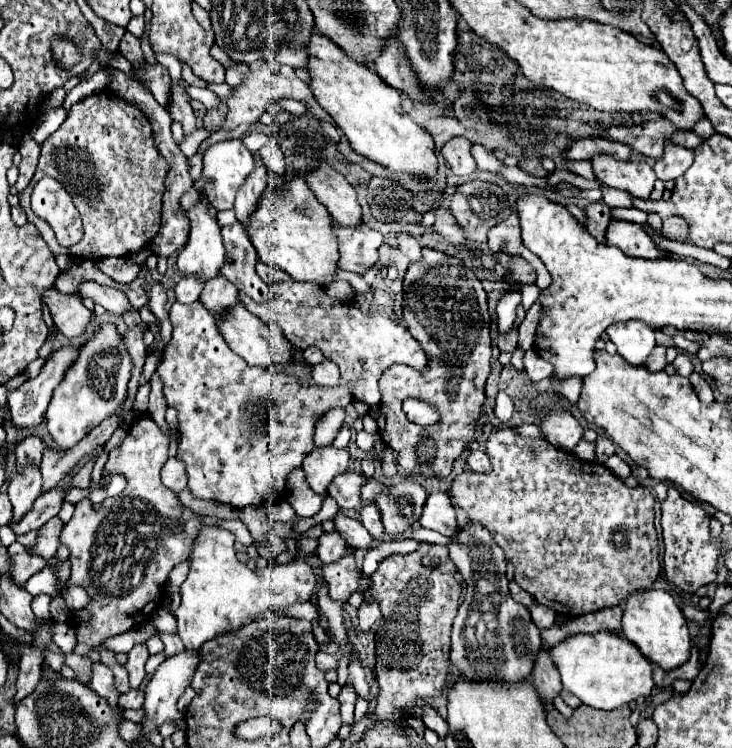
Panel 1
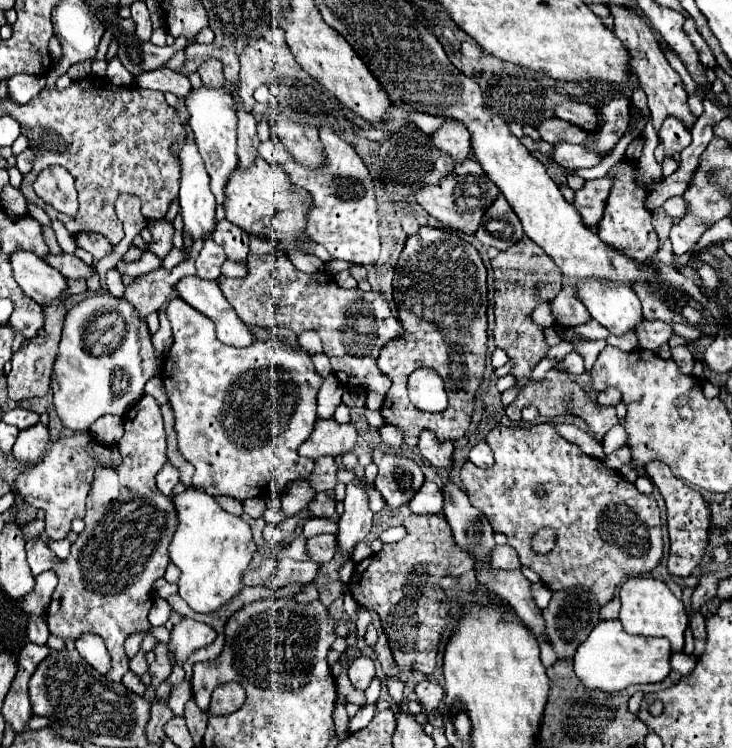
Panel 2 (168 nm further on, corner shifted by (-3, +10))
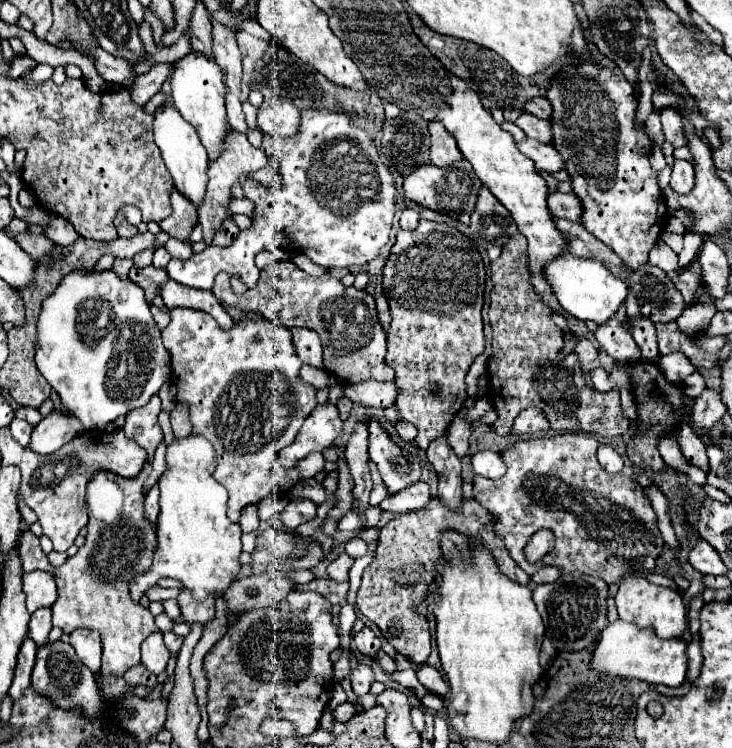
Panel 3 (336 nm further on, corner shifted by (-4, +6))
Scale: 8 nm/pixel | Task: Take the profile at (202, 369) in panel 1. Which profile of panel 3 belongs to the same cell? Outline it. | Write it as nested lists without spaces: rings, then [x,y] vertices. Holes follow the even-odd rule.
[[[173,308],[169,316],[171,322],[161,332],[161,336],[165,348],[171,354],[171,380],[177,388],[177,402],[189,406],[193,434],[207,438],[217,452],[213,478],[229,492],[229,520],[237,522],[241,510],[247,504],[257,504],[271,494],[291,490],[297,482],[323,472],[325,458],[321,454],[311,454],[293,468],[283,468],[279,464],[279,450],[295,440],[303,422],[317,408],[317,390],[299,376],[303,362],[295,354],[291,332],[281,324],[271,324],[269,320],[247,320],[245,324],[237,324],[223,332],[213,316],[187,308]]]

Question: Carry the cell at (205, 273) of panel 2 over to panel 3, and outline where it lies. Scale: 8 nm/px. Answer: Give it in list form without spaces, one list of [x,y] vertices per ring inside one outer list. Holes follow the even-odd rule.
[[[301,110],[301,128],[295,138],[276,139],[263,135],[262,150],[267,156],[275,156],[281,164],[281,189],[266,189],[258,185],[258,181],[246,179],[242,183],[245,197],[255,202],[255,216],[249,230],[241,230],[235,244],[231,248],[209,246],[203,252],[191,256],[191,260],[171,260],[167,264],[167,272],[171,280],[189,286],[211,290],[215,284],[215,276],[219,272],[239,272],[247,286],[253,288],[259,278],[259,268],[255,266],[255,256],[267,248],[283,248],[289,252],[303,252],[315,264],[321,266],[363,266],[379,256],[381,248],[389,240],[393,216],[395,216],[395,182],[385,164],[379,158],[379,152],[373,140],[359,128],[349,124],[349,118],[341,112],[327,110]]]

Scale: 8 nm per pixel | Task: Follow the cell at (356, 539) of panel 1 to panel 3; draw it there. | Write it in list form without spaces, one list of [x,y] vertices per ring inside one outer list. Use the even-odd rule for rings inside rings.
[[[293,500],[281,514],[279,520],[289,528],[295,530],[299,524],[305,524],[309,520],[317,518],[317,504],[313,504],[311,500]]]

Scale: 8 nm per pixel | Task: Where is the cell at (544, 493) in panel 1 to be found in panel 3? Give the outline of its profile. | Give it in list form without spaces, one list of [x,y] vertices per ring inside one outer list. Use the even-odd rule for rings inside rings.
[[[557,434],[543,436],[531,440],[519,440],[501,452],[501,458],[507,466],[503,478],[475,478],[475,500],[493,516],[495,534],[505,542],[505,548],[517,560],[517,564],[533,576],[545,566],[557,568],[561,574],[587,574],[605,580],[607,584],[615,584],[627,574],[649,574],[655,570],[655,560],[663,552],[663,538],[657,528],[657,516],[643,494],[643,486],[623,474],[609,474],[597,462],[597,446],[599,442],[593,436],[583,434]],[[549,528],[555,532],[555,548],[541,562],[527,562],[523,548],[527,540],[539,530]]]

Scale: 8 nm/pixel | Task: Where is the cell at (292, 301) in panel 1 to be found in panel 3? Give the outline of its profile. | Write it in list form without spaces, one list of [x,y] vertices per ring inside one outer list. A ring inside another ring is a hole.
[[[281,260],[263,268],[255,288],[247,290],[245,294],[235,294],[229,286],[229,274],[221,272],[215,280],[213,294],[231,308],[265,314],[271,322],[279,322],[287,328],[305,326],[315,330],[323,342],[323,366],[341,384],[395,380],[393,370],[383,362],[387,350],[387,334],[379,324],[375,298],[365,290],[357,290],[355,286],[343,288],[343,284],[333,276],[313,278],[299,270],[291,260]]]

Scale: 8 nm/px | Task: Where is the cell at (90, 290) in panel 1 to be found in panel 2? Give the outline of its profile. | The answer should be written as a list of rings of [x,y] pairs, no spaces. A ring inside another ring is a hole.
[[[60,252],[60,254],[46,254],[44,258],[46,262],[50,262],[56,270],[62,272],[62,276],[66,278],[88,278],[90,272],[92,272],[92,266],[86,266],[80,258],[76,258],[74,254],[66,254],[66,252]]]

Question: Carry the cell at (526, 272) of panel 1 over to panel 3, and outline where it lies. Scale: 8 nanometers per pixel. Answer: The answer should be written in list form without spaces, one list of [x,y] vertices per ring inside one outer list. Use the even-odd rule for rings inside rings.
[[[515,234],[501,250],[501,256],[491,262],[491,280],[493,280],[493,292],[491,292],[491,308],[489,308],[489,320],[493,328],[493,354],[489,358],[487,374],[491,376],[491,382],[487,386],[487,396],[493,400],[495,410],[499,414],[493,428],[497,434],[505,436],[511,434],[515,416],[529,408],[541,408],[545,412],[545,418],[549,420],[553,430],[577,430],[595,434],[601,438],[615,438],[627,432],[629,420],[621,412],[619,404],[619,392],[597,392],[587,386],[583,368],[575,354],[569,354],[563,358],[559,352],[563,348],[563,334],[561,328],[557,328],[551,322],[551,308],[541,300],[541,296],[535,292],[531,284],[531,272],[529,272],[529,256],[527,256],[527,238],[523,234]]]

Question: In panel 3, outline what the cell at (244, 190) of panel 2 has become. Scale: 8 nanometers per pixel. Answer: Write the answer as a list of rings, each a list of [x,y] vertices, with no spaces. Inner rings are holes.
[[[231,132],[231,136],[227,136],[227,152],[223,152],[223,156],[219,156],[219,160],[209,162],[209,170],[207,170],[207,174],[209,174],[207,196],[205,196],[205,202],[201,204],[201,208],[199,208],[199,212],[197,212],[197,214],[199,214],[199,222],[201,222],[201,226],[203,226],[203,240],[205,240],[207,244],[211,244],[213,234],[217,232],[217,228],[219,228],[225,220],[233,218],[233,214],[231,214],[231,210],[229,210],[229,204],[231,204],[231,200],[233,200],[233,196],[231,196],[233,184],[249,178],[249,174],[253,174],[253,172],[257,172],[257,170],[261,170],[261,168],[265,168],[265,166],[267,166],[267,156],[265,156],[265,152],[263,152],[261,148],[251,146],[249,140],[247,140],[247,136],[243,136],[243,134],[239,134],[239,132]]]

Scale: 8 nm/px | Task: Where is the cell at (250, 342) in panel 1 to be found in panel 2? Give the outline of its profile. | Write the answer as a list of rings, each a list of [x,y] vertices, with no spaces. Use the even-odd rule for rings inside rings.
[[[184,276],[176,284],[176,294],[216,324],[220,342],[240,348],[254,342],[248,326],[236,316],[234,308],[228,304],[216,282],[206,282],[196,276]]]

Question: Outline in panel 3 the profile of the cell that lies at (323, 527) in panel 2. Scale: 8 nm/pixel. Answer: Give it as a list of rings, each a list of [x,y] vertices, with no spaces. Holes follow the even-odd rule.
[[[347,512],[337,522],[337,530],[341,530],[341,532],[357,532],[359,530],[359,516],[355,516],[353,512]]]

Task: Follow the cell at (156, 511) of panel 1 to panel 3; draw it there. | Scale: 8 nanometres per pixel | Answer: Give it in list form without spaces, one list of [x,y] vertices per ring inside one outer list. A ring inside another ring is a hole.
[[[153,396],[143,408],[137,408],[135,412],[127,414],[123,432],[125,432],[127,438],[135,440],[147,452],[147,462],[145,462],[143,470],[135,478],[121,478],[121,476],[111,474],[111,472],[97,472],[87,486],[87,510],[89,510],[87,528],[89,528],[89,532],[87,532],[85,544],[77,550],[75,556],[67,558],[67,562],[63,566],[55,568],[55,566],[49,564],[49,566],[43,568],[55,578],[57,590],[59,590],[59,598],[51,606],[53,626],[59,626],[67,634],[73,632],[75,628],[91,628],[91,630],[97,630],[101,634],[103,668],[101,668],[99,674],[103,678],[109,678],[109,676],[119,678],[129,668],[139,664],[139,646],[141,646],[141,642],[151,632],[157,630],[155,618],[151,616],[149,608],[143,608],[139,602],[133,602],[133,598],[129,594],[129,580],[133,580],[137,574],[145,574],[153,566],[153,554],[157,550],[157,526],[151,524],[143,514],[143,502],[145,502],[143,486],[147,482],[147,476],[151,474],[153,454],[155,454],[157,446],[163,442],[163,430],[157,424],[159,410],[161,410],[161,400],[159,400],[159,396]]]

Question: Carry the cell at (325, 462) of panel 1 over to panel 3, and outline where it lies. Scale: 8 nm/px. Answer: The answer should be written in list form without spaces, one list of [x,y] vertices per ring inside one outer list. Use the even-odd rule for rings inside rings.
[[[333,404],[317,406],[315,414],[311,414],[303,422],[303,428],[299,430],[295,442],[283,448],[283,452],[279,452],[279,460],[285,468],[295,466],[307,454],[331,448],[341,436],[343,436],[343,420],[339,418],[337,408]]]

